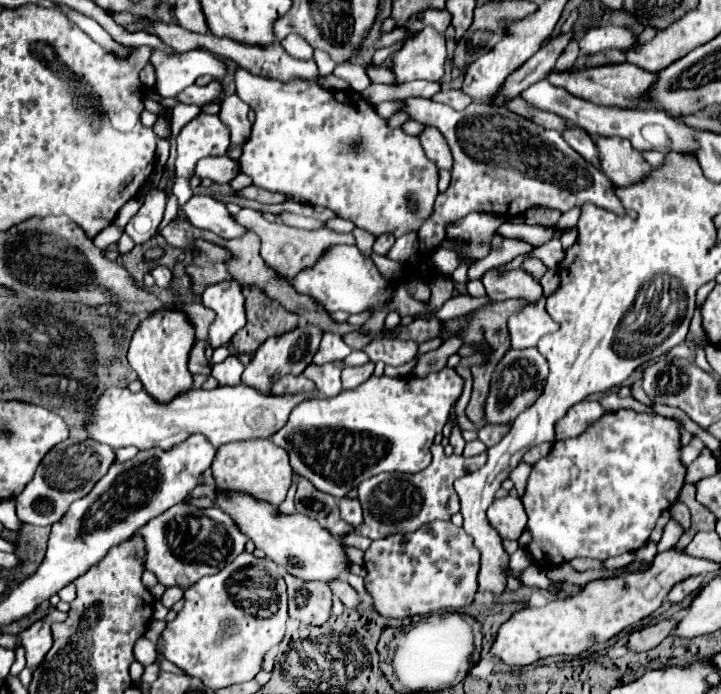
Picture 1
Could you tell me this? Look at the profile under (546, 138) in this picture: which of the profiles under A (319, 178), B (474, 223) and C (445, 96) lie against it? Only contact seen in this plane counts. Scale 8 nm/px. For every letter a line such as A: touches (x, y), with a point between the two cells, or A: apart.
A: touches (428, 214)
B: touches (471, 212)
C: touches (450, 105)

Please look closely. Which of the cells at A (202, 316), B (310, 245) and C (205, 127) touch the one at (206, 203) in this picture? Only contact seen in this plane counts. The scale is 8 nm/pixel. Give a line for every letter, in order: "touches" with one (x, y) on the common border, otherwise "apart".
A: apart
B: touches (241, 223)
C: touches (183, 206)

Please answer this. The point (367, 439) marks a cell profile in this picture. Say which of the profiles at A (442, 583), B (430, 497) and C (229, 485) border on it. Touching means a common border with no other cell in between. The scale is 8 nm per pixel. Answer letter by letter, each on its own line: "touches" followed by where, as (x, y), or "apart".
A: apart
B: touches (401, 471)
C: touches (285, 451)

